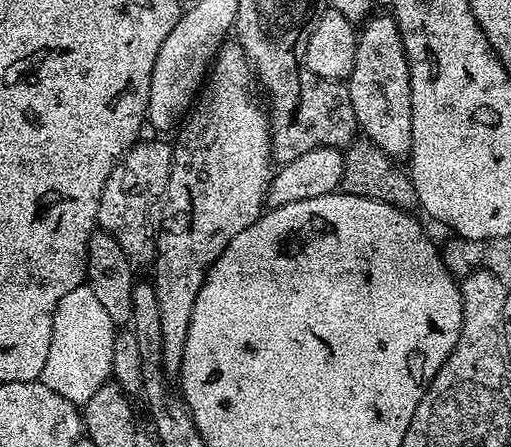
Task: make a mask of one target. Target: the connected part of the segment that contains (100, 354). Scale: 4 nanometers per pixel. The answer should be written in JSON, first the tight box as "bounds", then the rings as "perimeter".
{"bounds":[40,284,117,406],"perimeter":[[[82,284],[61,298],[54,312],[53,337],[48,357],[40,376],[40,383],[54,393],[68,398],[77,406],[87,404],[101,385],[112,377],[112,358],[117,326],[98,301],[88,284]]]}

